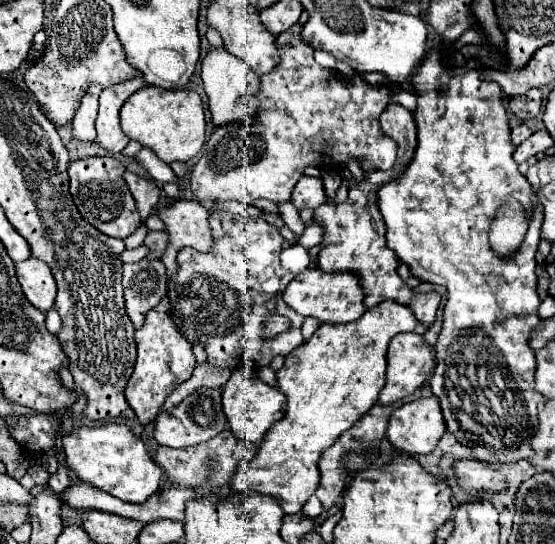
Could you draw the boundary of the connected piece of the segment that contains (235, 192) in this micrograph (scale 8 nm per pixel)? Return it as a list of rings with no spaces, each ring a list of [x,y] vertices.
[[[293,26],[277,38],[281,50],[281,64],[269,74],[261,76],[261,112],[257,124],[249,128],[237,128],[237,124],[215,128],[205,152],[199,162],[189,172],[191,192],[199,202],[225,202],[237,200],[247,206],[253,200],[271,200],[275,204],[289,202],[291,190],[303,176],[305,166],[333,169],[333,156],[337,154],[337,164],[355,158],[363,170],[389,170],[397,156],[397,144],[381,132],[379,116],[389,104],[389,90],[385,86],[369,86],[359,76],[341,76],[339,72],[323,70],[315,58],[313,48],[301,38],[301,28]]]

